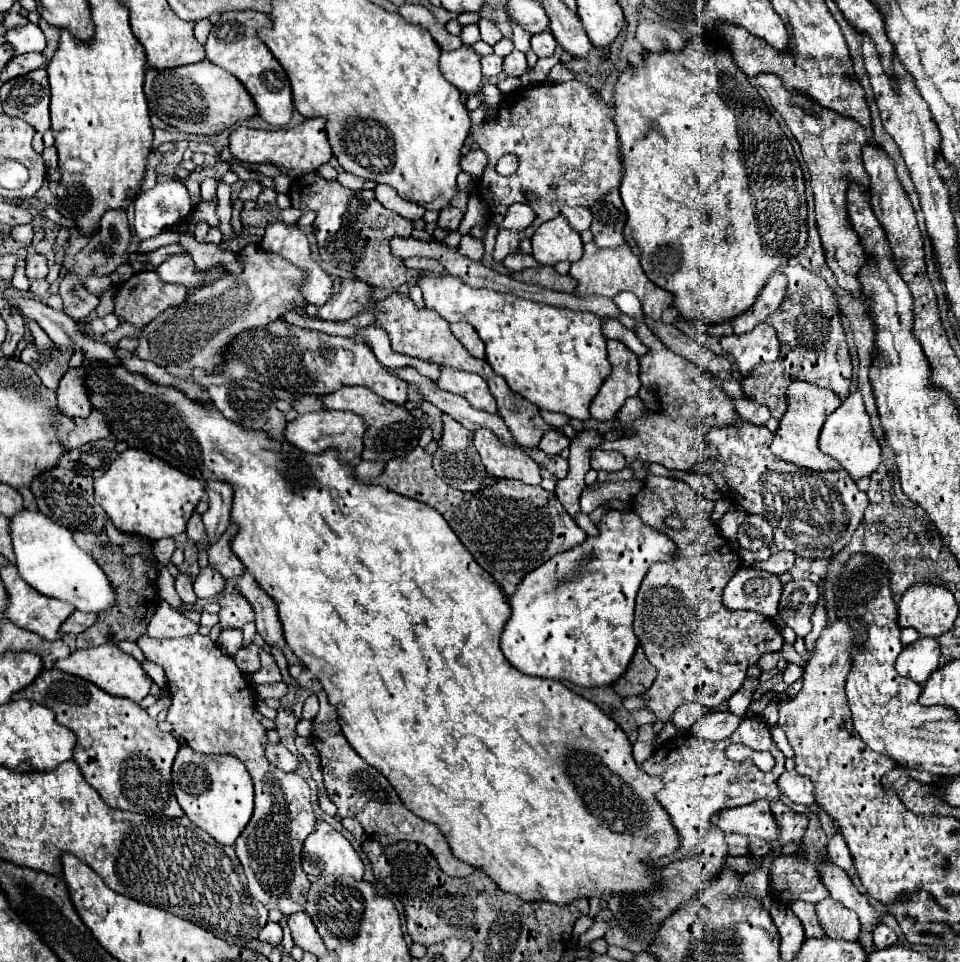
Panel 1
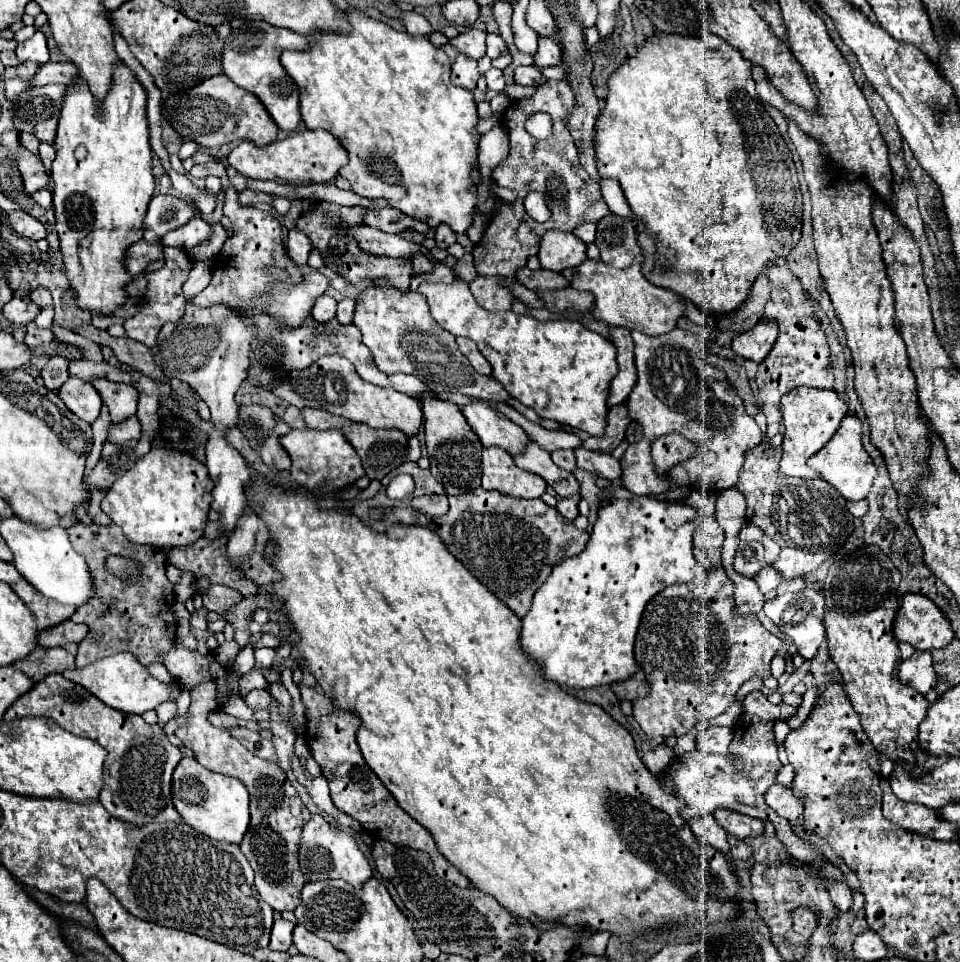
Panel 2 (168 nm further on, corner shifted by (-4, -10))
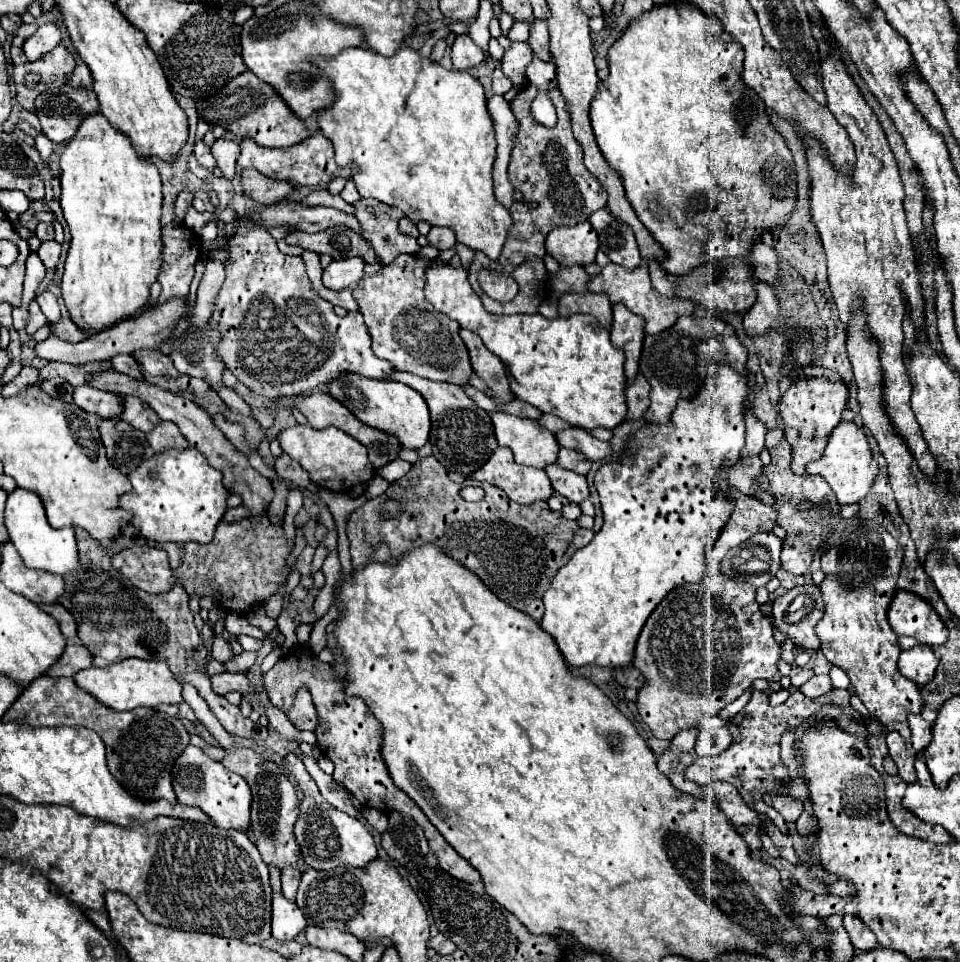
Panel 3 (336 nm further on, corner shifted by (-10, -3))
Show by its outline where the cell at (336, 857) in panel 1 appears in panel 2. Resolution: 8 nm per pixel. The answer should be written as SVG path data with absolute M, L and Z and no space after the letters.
M313 815L311 821L303 827L301 835L301 851L299 851L299 865L301 873L305 875L307 883L325 881L325 879L343 879L349 885L361 889L367 879L371 879L371 867L367 857L359 851L353 837L345 835L331 823L327 823L321 815Z

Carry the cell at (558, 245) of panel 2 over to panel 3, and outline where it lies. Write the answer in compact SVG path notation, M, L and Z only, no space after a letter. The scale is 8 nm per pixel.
M581 222L569 228L555 228L545 242L547 254L551 254L561 266L595 262L599 248L599 236L589 222Z

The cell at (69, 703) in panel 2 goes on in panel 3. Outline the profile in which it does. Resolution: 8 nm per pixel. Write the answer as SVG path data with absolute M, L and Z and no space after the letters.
M41 676L19 694L19 698L11 704L11 708L3 714L1 720L27 724L31 728L85 726L89 730L95 730L105 742L111 774L127 792L131 792L131 796L143 800L177 800L171 786L171 768L177 756L189 744L189 732L177 718L171 718L153 708L117 712L99 704L91 694L83 692L73 678Z

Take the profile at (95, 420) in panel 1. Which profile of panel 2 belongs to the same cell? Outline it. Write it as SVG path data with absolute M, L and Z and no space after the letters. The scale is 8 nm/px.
M129 417L121 423L111 423L107 431L107 441L119 447L135 447L141 437L141 425L137 417Z

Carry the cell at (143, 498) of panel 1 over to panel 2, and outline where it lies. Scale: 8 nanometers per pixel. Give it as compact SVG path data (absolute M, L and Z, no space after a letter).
M151 449L147 455L137 459L137 463L117 479L117 483L111 485L105 499L101 501L101 509L113 519L115 525L119 525L125 533L125 537L131 543L143 543L153 547L179 547L195 543L205 529L213 481L207 475L207 467L199 463L197 459L189 457L187 453L177 451L165 451L165 449Z

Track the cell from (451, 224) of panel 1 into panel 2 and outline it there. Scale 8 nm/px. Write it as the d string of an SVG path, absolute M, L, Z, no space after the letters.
M439 225L439 227L437 227L437 233L435 233L435 243L437 243L437 247L447 249L447 247L453 245L455 241L457 241L457 239L455 239L455 233L451 231L449 225Z

